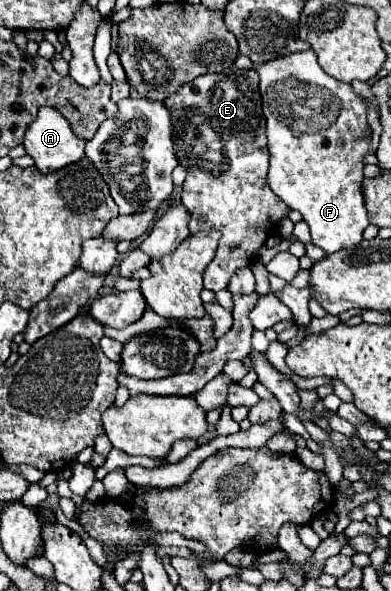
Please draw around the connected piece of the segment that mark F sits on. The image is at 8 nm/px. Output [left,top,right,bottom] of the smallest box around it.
[256,49,372,255]

